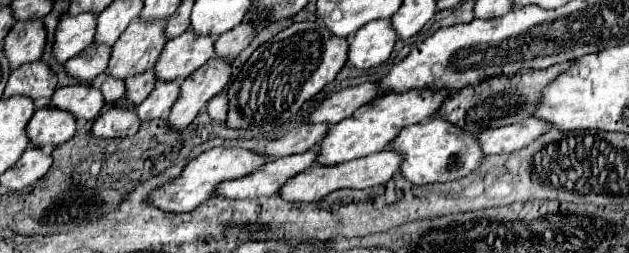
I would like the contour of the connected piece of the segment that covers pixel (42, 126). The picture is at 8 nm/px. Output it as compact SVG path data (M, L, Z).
M41 106L35 110L27 134L35 146L51 148L67 142L77 132L77 120L73 114L53 106Z

